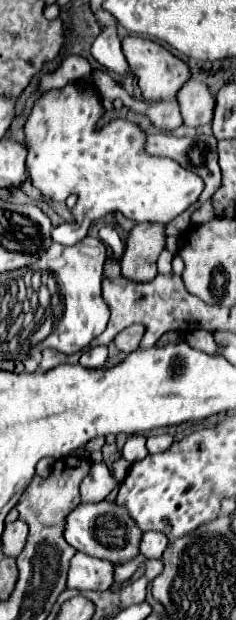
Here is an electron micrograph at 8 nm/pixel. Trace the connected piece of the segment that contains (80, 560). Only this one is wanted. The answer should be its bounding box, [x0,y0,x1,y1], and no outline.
[68,553,114,591]

